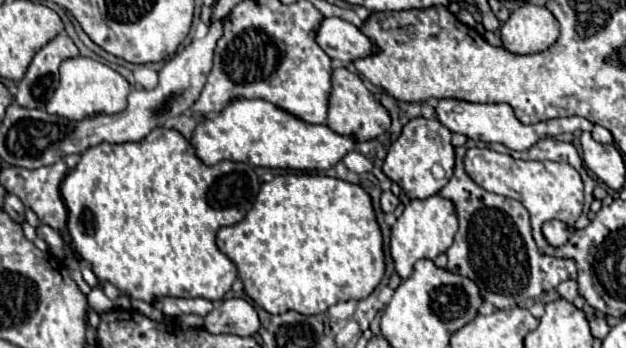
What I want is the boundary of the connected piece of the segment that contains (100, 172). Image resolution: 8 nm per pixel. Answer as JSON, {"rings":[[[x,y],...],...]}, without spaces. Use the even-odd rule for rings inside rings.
{"rings":[[[162,127],[150,131],[150,135],[146,135],[138,143],[124,143],[124,145],[100,143],[96,147],[86,149],[82,153],[80,163],[66,175],[66,179],[62,181],[62,187],[60,187],[62,199],[64,199],[66,209],[68,209],[66,229],[72,237],[72,249],[78,251],[80,257],[92,265],[94,275],[102,283],[110,281],[114,287],[122,289],[132,299],[140,299],[140,301],[146,301],[146,303],[154,303],[160,297],[204,297],[208,301],[218,301],[226,295],[226,291],[232,287],[232,283],[236,279],[236,265],[224,253],[220,253],[220,249],[214,243],[214,237],[216,237],[220,227],[228,227],[228,225],[234,225],[234,223],[244,219],[244,215],[248,213],[248,209],[252,207],[252,203],[258,195],[258,189],[260,189],[260,181],[258,181],[258,175],[254,173],[254,167],[250,163],[220,161],[218,165],[208,167],[194,155],[194,149],[190,147],[190,143],[178,131],[162,129]]]}

